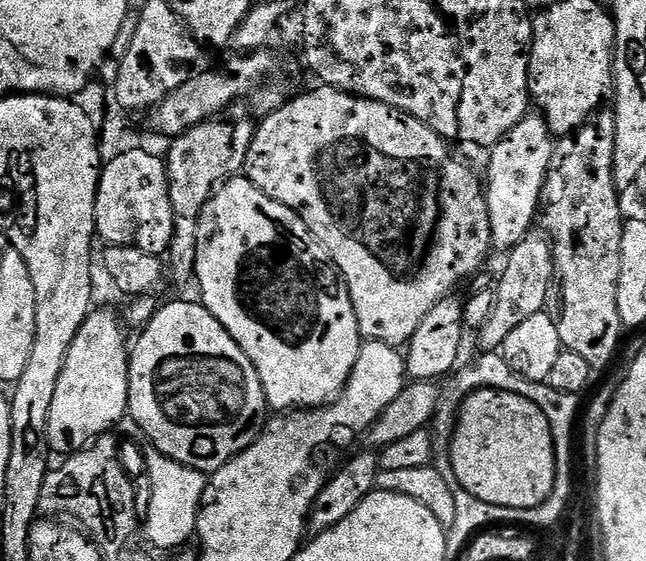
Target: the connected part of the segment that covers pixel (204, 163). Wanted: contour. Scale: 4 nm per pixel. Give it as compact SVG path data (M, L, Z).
M213 118L205 124L194 126L188 132L175 137L167 149L166 163L168 165L168 185L170 186L170 202L174 210L174 234L172 244L167 250L170 260L170 276L176 280L193 279L196 270L196 247L198 246L198 218L211 198L214 189L225 180L243 173L246 154L250 150L250 142L254 131L253 121L236 120L231 124L228 118Z

